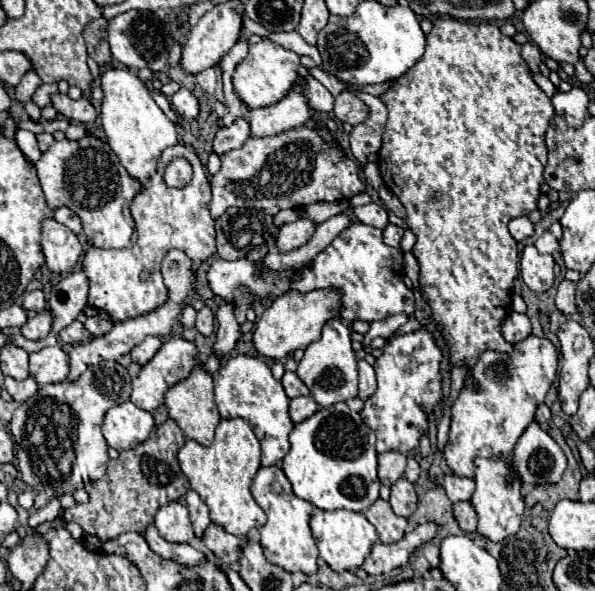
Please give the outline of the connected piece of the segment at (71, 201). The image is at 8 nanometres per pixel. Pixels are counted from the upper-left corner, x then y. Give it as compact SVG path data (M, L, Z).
M84 136L78 142L62 140L54 142L48 152L42 154L42 158L34 164L38 170L38 178L46 196L46 204L50 208L68 206L74 210L82 220L82 232L86 238L98 246L98 248L130 248L134 244L134 220L130 216L130 202L138 192L138 180L134 180L124 166L120 164L118 156L112 152L108 142L96 138L96 136Z

